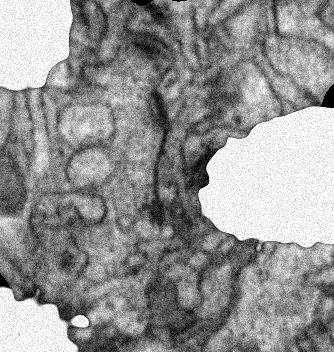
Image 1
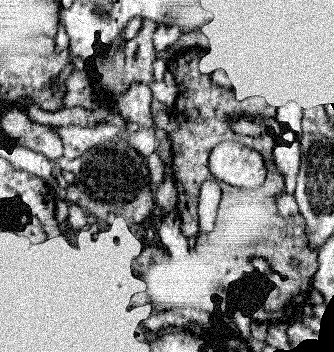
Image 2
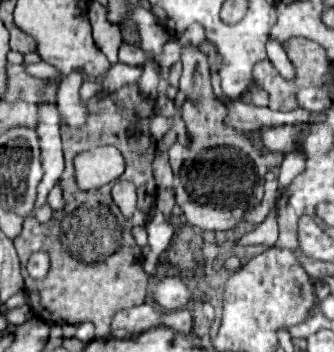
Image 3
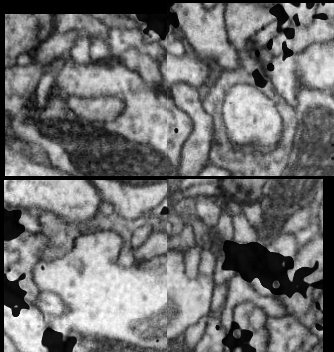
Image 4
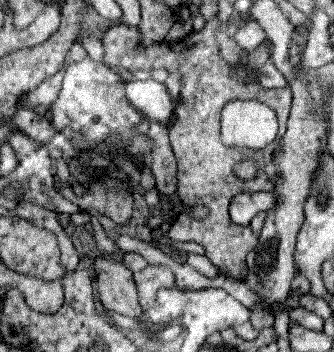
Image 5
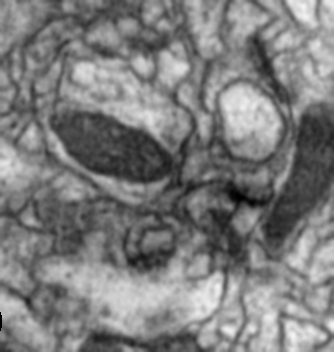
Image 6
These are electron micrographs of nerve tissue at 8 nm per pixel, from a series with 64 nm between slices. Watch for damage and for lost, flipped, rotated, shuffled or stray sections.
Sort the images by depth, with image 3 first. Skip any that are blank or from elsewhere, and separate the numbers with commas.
3, 2, 1, 5, 6, 4

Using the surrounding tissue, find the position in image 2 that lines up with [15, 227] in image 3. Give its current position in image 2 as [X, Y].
[318, 227]

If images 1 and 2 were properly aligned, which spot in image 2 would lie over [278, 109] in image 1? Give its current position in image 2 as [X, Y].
[55, 109]

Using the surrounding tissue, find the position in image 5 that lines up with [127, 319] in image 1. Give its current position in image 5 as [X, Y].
[206, 319]

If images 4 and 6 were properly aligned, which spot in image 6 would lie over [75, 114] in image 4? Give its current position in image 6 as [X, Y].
[70, 101]

